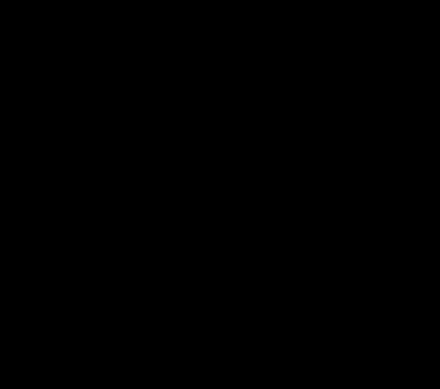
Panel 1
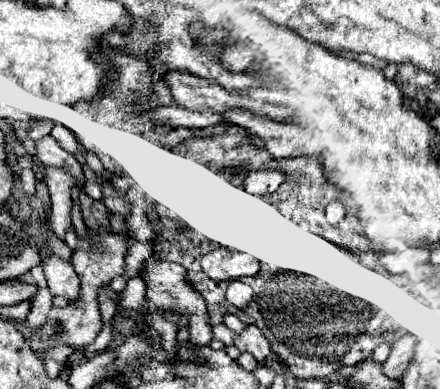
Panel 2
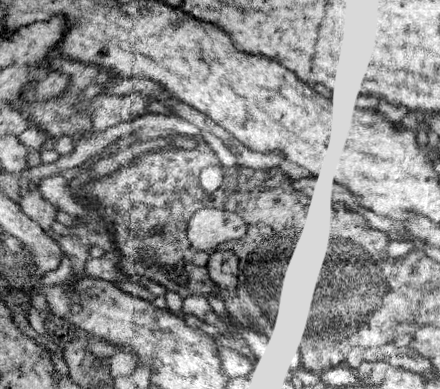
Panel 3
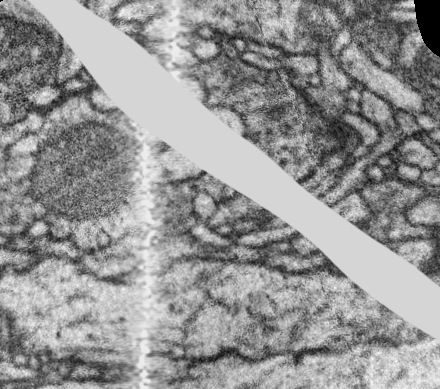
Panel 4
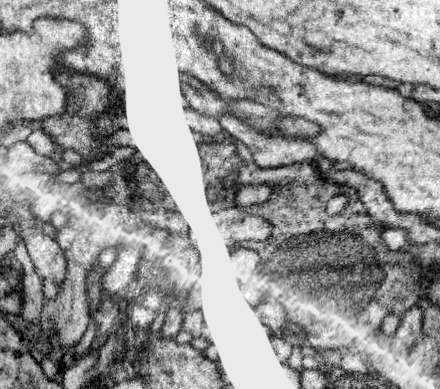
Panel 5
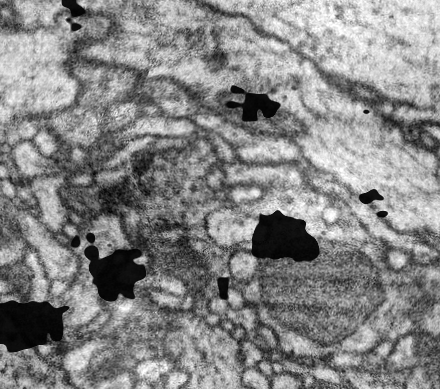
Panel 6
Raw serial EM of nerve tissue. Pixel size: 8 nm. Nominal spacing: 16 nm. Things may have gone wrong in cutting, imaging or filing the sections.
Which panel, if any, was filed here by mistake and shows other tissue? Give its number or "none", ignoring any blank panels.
none

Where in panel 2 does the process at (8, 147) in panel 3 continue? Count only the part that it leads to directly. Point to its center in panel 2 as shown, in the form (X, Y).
(51, 153)

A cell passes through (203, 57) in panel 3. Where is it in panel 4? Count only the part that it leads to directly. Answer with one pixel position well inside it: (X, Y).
(202, 309)

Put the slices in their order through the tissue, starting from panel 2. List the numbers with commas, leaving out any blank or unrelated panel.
2, 5, 6, 4, 3

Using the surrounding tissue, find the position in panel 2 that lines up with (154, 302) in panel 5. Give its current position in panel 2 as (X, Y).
(173, 317)

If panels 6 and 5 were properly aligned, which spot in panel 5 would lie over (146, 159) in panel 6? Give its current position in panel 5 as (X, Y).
(132, 167)

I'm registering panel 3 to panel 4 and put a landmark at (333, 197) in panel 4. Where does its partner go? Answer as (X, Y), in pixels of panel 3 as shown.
(121, 128)

